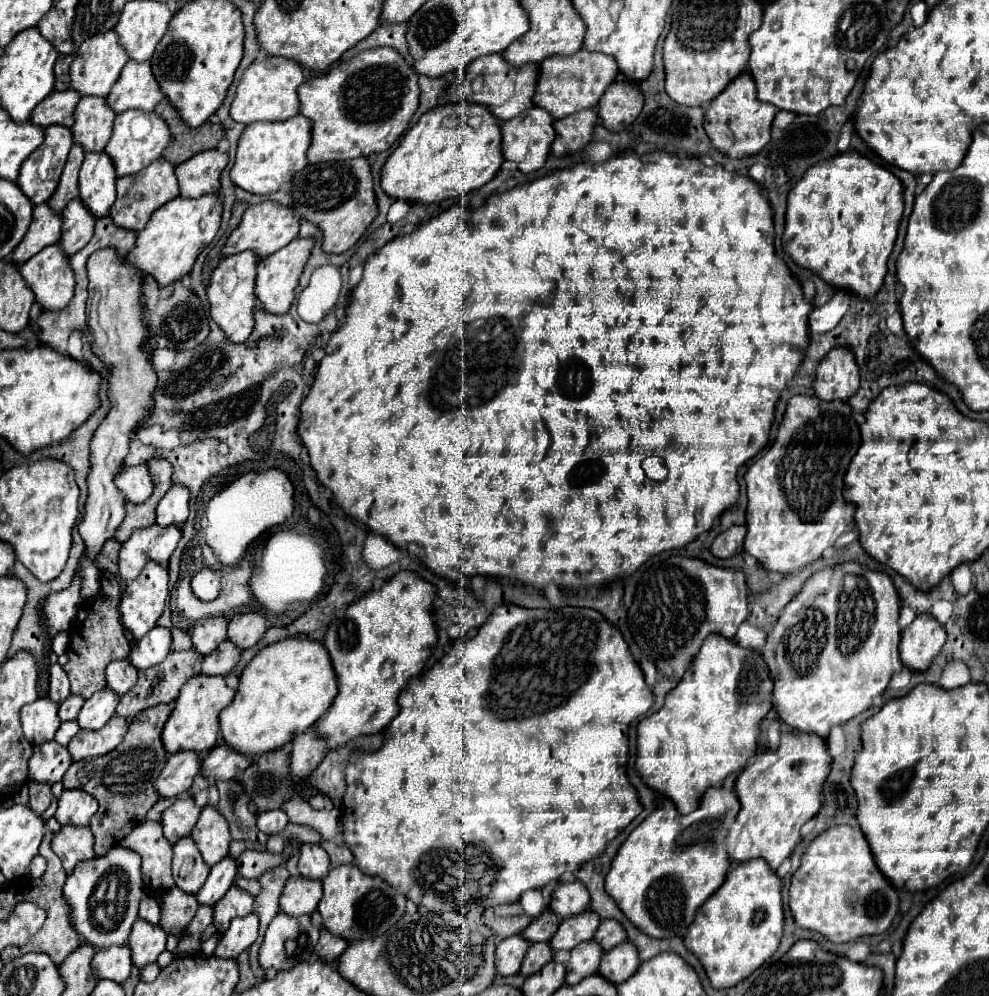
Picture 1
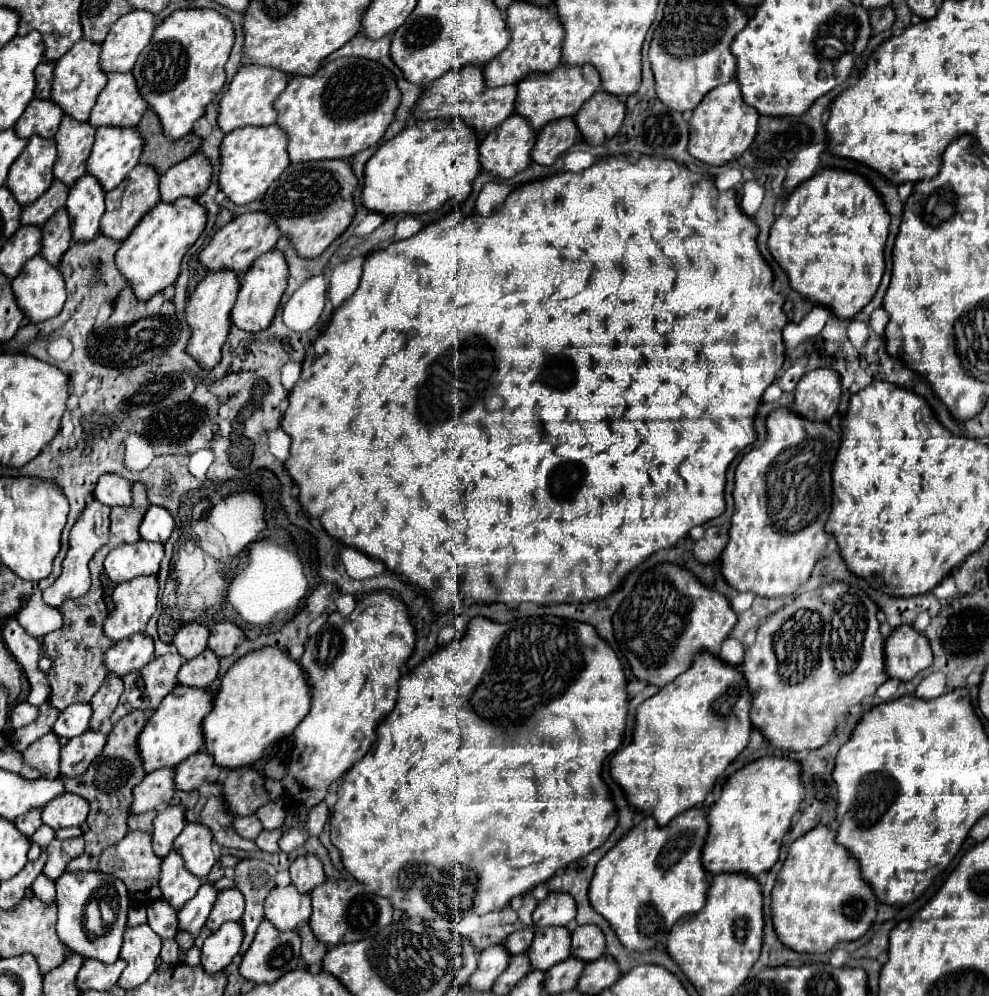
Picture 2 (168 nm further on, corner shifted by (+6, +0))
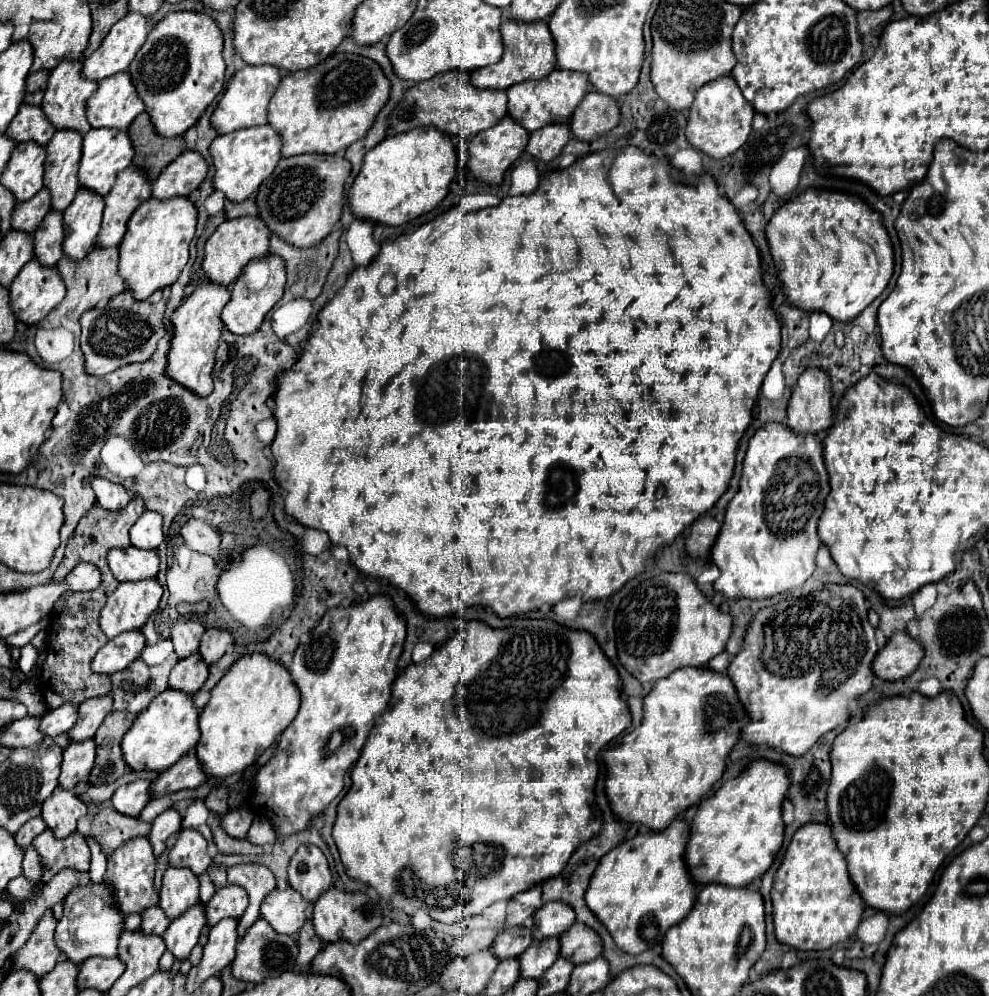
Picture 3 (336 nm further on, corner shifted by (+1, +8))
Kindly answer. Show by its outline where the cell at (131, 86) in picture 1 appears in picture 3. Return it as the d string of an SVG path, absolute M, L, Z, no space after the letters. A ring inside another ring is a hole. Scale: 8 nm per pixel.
M130 73L114 75L98 83L98 91L86 103L92 127L126 129L146 107L130 81Z

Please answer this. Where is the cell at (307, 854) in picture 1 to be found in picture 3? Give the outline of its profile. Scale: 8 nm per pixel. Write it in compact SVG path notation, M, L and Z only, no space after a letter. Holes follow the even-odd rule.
M300 845L288 865L288 883L310 903L332 885L332 875L324 853L316 845Z

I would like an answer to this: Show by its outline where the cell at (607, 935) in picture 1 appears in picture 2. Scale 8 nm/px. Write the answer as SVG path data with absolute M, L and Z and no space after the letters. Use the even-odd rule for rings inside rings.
M577 925L571 931L571 957L589 963L605 953L605 937L599 927Z

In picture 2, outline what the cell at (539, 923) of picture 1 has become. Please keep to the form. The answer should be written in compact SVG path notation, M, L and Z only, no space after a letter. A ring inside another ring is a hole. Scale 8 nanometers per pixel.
M523 927L523 929L517 929L515 933L511 933L503 947L509 951L509 955L519 955L529 949L533 937L535 937L535 931L531 927Z

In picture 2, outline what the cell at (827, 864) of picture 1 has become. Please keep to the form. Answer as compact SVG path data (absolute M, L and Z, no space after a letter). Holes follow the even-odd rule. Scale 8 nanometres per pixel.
M815 827L791 843L771 891L771 919L779 941L797 953L825 953L841 941L863 937L877 915L877 899L863 881L859 865L837 845L835 831Z

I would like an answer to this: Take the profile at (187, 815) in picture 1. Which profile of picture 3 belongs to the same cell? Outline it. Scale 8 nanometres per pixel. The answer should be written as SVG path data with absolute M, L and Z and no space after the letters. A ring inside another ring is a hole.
M168 807L164 813L160 813L152 821L152 831L150 831L148 839L152 843L152 849L154 849L156 857L164 851L168 839L172 835L176 835L180 829L182 829L182 815L174 807Z

